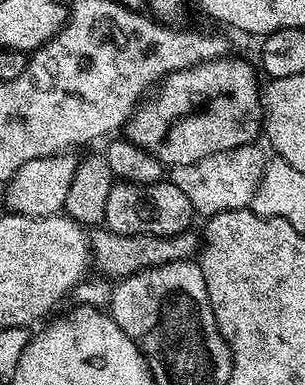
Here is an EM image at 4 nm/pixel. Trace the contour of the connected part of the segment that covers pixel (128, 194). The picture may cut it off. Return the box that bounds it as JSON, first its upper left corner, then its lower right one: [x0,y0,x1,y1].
[103,182,193,236]

